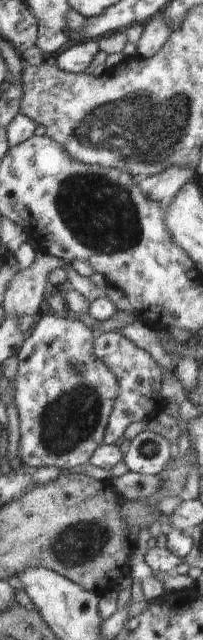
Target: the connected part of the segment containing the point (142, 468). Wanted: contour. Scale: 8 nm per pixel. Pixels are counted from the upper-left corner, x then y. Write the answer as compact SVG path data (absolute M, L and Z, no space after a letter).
M143 431L130 441L123 460L128 470L143 475L159 475L169 463L170 442L164 435Z

